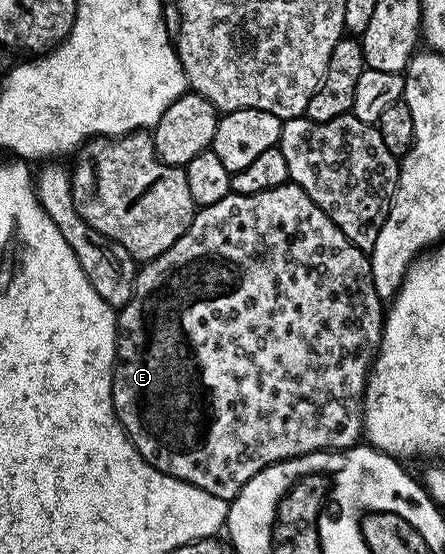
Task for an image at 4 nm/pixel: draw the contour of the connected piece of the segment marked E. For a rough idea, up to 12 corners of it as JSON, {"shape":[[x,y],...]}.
{"shape":[[293,182],[199,207],[114,409],[227,502],[353,448],[370,257]]}

